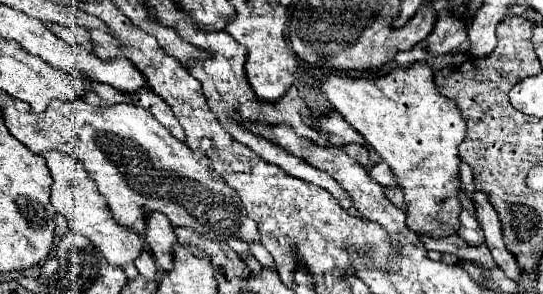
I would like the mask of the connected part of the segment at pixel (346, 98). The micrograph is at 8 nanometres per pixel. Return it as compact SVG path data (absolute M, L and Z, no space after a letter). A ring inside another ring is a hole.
M421 60L421 62L415 62L415 64L407 66L407 68L397 66L397 68L393 68L389 74L377 76L377 78L363 78L363 76L361 76L361 78L353 78L353 76L325 74L325 76L321 78L321 90L325 92L325 96L327 96L327 100L333 104L333 108L335 108L335 110L369 142L369 146L389 164L391 174L393 174L397 186L403 186L403 196L405 196L405 202L407 202L407 226L409 226L413 232L417 232L417 234L425 232L425 234L437 236L437 238L449 236L449 234L457 232L457 228L459 228L459 212L461 212L461 204L459 204L459 198L457 198L457 192L459 192L459 162L461 162L461 158L459 158L459 144L461 144L463 138L465 138L465 118L461 116L457 104L455 104L451 98L443 96L443 94L439 92L439 88L435 86L431 66Z

